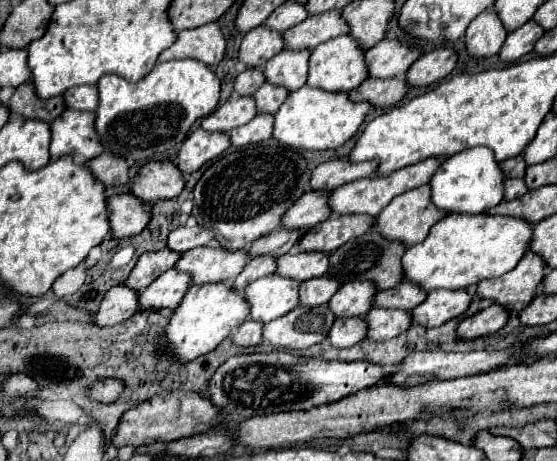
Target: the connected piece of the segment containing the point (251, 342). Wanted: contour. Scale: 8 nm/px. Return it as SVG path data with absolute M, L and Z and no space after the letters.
M245 321L239 325L239 329L231 335L231 341L237 345L237 347L243 347L243 349L251 349L255 345L261 343L261 329L263 329L263 323L253 323L253 321Z

